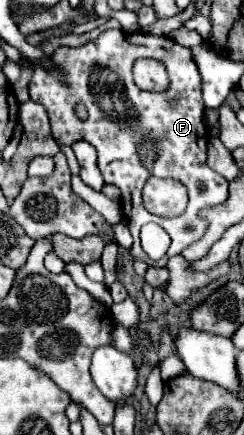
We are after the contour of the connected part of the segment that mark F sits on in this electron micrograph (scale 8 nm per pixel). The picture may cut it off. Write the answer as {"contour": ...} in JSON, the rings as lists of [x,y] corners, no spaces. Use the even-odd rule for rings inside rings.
{"contour":[[[118,29],[104,31],[100,41],[86,47],[56,49],[52,59],[64,69],[62,79],[46,73],[40,65],[34,65],[34,77],[30,81],[30,99],[46,107],[50,117],[52,137],[58,145],[72,145],[86,139],[98,151],[98,167],[106,183],[118,185],[122,191],[122,207],[128,229],[134,237],[130,255],[134,261],[144,261],[148,267],[166,267],[168,259],[182,253],[188,245],[196,243],[204,231],[206,221],[200,219],[200,211],[220,205],[228,199],[228,181],[206,165],[206,129],[204,129],[204,101],[200,91],[200,73],[194,63],[192,51],[178,45],[170,37],[146,35],[146,33],[122,33]],[[138,57],[156,57],[162,61],[170,75],[170,89],[166,93],[150,93],[136,87],[132,79],[132,63]],[[82,103],[88,111],[88,119],[76,117],[74,107]],[[152,141],[158,149],[158,159],[152,169],[146,169],[138,157],[138,145]],[[150,177],[174,177],[188,187],[188,209],[176,219],[164,219],[150,215],[142,207],[142,187]],[[146,223],[158,223],[172,239],[170,251],[164,259],[152,261],[140,247],[140,227]]]}

